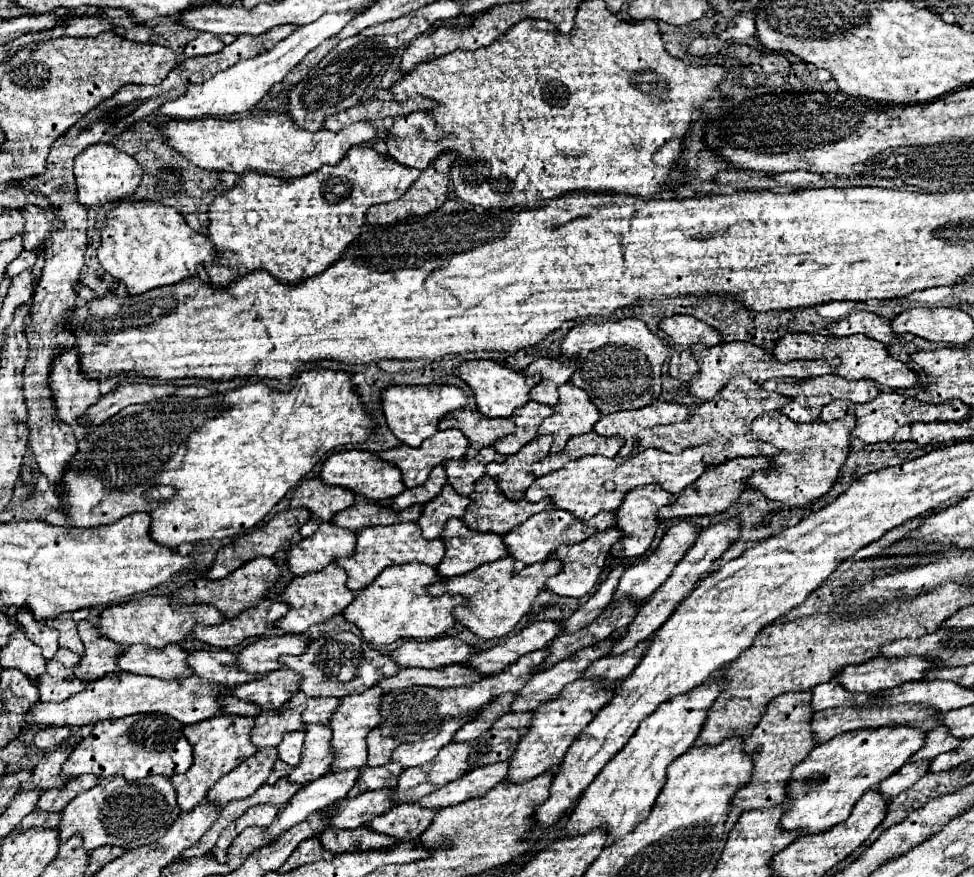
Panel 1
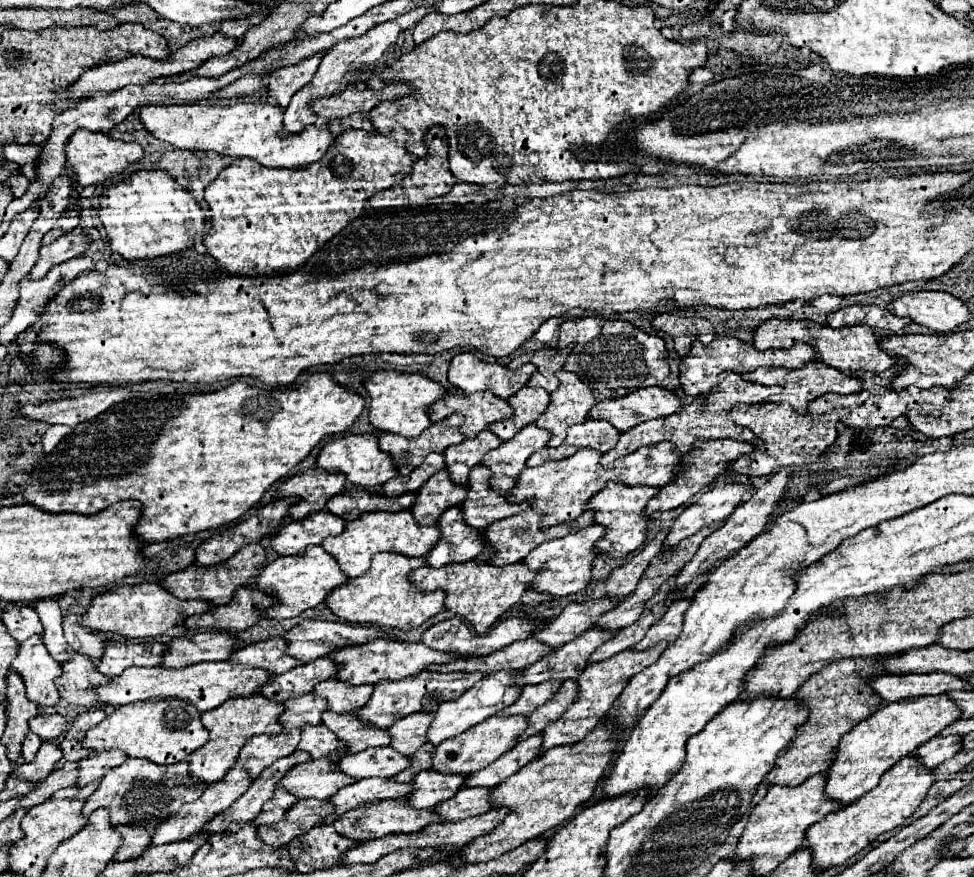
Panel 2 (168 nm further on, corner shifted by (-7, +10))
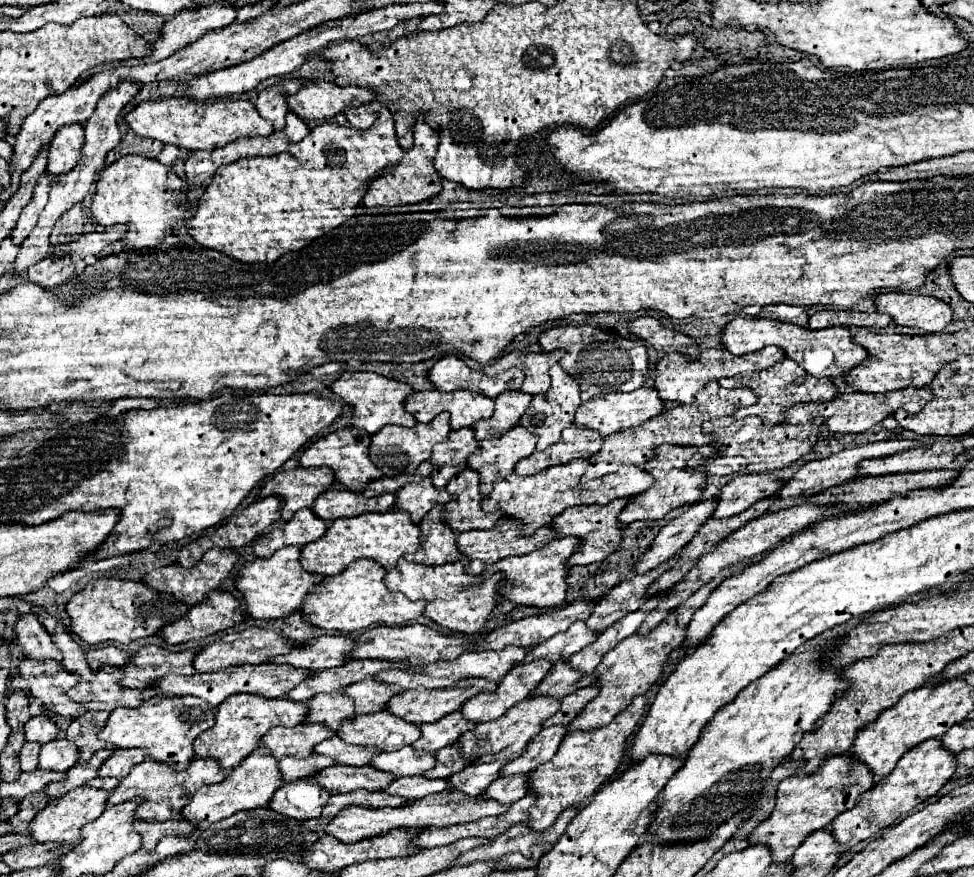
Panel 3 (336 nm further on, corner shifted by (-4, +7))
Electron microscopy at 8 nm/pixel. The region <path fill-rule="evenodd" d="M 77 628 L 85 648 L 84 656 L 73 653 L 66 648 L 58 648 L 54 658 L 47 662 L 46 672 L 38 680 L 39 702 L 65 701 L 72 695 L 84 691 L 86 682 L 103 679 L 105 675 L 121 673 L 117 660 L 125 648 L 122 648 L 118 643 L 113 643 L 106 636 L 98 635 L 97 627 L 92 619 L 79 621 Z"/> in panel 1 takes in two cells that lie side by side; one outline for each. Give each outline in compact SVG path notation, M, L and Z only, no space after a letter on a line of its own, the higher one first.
M92 619L77 623L80 638L85 648L79 666L75 667L78 679L85 682L103 679L105 675L121 673L117 660L124 652L118 643L113 643L106 636L98 635Z
M58 648L54 658L47 662L46 672L38 680L39 702L65 701L84 691L86 682L75 674L75 667L79 666L80 661L81 655L66 648Z

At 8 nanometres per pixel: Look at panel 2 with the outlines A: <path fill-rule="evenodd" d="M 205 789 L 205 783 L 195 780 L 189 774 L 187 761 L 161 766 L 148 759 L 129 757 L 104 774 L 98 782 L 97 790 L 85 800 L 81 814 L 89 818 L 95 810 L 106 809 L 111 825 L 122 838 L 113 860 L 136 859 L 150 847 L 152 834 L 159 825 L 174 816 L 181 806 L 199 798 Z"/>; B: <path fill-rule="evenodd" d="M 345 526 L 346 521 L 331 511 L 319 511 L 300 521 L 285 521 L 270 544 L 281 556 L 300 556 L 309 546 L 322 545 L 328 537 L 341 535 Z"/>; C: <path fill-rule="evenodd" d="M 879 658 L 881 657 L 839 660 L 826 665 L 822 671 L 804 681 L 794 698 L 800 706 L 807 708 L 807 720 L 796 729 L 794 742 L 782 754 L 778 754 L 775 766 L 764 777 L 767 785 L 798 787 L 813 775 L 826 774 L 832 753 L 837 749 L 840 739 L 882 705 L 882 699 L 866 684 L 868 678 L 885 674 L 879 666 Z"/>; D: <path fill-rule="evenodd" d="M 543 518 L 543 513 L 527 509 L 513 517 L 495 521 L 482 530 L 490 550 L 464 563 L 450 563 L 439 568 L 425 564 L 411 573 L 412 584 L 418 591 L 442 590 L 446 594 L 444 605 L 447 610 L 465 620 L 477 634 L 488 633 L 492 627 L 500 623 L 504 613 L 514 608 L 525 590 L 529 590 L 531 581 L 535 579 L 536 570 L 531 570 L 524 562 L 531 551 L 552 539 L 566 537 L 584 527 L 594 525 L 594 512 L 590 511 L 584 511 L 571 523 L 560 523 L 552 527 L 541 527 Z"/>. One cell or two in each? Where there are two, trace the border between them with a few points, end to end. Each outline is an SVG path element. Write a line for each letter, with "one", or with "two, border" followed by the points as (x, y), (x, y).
A: two, border (113, 827), (115, 825), (136, 826), (151, 834)
B: one
C: one
D: two, border (492, 549), (492, 553), (487, 558), (492, 564), (503, 567), (514, 562), (523, 562)

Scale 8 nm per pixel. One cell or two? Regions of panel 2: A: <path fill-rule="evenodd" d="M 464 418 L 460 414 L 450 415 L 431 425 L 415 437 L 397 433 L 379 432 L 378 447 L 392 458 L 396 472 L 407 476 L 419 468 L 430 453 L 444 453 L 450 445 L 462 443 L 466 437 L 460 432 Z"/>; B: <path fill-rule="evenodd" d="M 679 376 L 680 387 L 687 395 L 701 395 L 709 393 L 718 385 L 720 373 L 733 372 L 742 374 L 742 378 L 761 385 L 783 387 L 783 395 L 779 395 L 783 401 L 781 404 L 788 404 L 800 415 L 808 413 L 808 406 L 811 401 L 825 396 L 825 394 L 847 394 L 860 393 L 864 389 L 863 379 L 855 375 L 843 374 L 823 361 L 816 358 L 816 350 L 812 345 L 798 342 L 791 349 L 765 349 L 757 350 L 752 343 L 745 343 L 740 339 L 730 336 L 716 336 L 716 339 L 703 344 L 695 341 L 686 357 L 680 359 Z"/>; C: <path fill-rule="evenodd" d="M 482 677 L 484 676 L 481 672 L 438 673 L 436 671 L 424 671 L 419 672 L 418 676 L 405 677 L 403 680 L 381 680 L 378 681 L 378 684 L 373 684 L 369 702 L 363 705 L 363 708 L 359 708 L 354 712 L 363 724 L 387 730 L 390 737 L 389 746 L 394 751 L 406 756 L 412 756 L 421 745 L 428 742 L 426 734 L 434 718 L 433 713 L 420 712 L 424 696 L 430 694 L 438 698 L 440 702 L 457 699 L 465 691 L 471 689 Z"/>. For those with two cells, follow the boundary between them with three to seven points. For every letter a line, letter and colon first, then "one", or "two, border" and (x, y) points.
A: one
B: two, border (816, 359), (808, 361), (801, 367), (763, 366), (742, 374)
C: two, border (419, 712), (415, 711), (399, 716), (385, 729)

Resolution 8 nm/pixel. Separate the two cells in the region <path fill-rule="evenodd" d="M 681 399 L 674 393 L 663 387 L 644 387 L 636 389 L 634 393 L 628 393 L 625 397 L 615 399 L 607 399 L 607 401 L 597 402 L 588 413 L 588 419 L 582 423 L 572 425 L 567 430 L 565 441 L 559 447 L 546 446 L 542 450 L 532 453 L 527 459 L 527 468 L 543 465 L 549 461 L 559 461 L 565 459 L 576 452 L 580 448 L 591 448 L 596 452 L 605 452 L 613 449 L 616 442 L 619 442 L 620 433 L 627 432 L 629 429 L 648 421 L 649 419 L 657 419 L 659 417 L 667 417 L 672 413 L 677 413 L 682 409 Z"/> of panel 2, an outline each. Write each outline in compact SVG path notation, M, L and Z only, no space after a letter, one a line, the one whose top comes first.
M644 387L625 397L597 402L588 418L608 421L620 433L659 417L667 417L682 409L681 399L663 387Z
M588 418L582 423L572 425L567 430L565 441L559 447L546 446L532 453L527 459L527 468L565 459L579 452L580 448L591 448L605 454L615 447L619 438L620 432L608 421Z

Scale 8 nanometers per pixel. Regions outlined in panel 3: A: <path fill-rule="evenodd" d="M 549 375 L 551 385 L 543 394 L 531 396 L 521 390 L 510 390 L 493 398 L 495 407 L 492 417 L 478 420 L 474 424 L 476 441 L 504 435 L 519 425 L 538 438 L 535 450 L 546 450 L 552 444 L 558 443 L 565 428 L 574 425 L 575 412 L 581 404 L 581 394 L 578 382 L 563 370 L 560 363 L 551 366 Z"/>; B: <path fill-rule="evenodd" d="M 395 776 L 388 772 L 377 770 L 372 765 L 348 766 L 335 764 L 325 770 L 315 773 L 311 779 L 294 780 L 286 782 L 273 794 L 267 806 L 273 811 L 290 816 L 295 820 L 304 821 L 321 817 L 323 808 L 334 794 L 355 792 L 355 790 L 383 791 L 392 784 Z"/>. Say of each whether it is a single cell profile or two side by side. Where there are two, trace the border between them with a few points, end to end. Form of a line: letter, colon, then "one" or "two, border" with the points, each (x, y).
A: two, border (533, 396), (526, 410), (520, 416), (519, 424)
B: two, border (312, 779), (322, 787), (332, 794)

